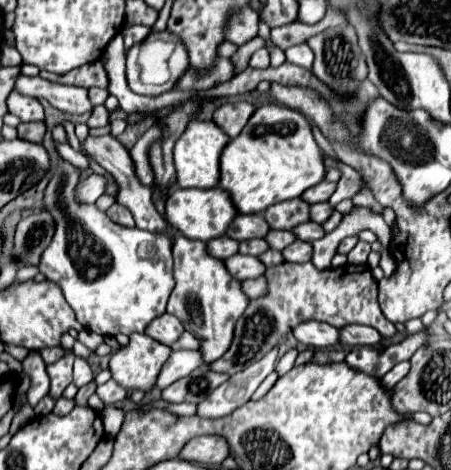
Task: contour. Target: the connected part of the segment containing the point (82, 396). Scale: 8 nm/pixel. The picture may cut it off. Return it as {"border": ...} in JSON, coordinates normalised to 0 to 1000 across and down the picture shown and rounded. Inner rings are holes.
{"border":[[[202,813],[202,817],[193,817],[193,821],[184,821],[184,826],[175,826],[175,834],[171,834],[171,843],[162,847],[166,851],[166,864],[193,864],[193,851],[197,851],[197,843],[211,834],[211,813]]]}

